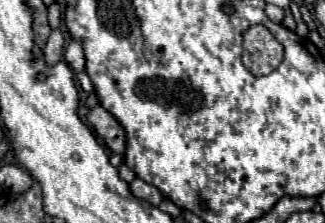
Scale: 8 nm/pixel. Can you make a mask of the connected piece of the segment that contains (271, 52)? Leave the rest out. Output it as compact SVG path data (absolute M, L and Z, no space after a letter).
M248 30L243 39L242 62L254 76L264 76L278 68L284 48L268 30Z

